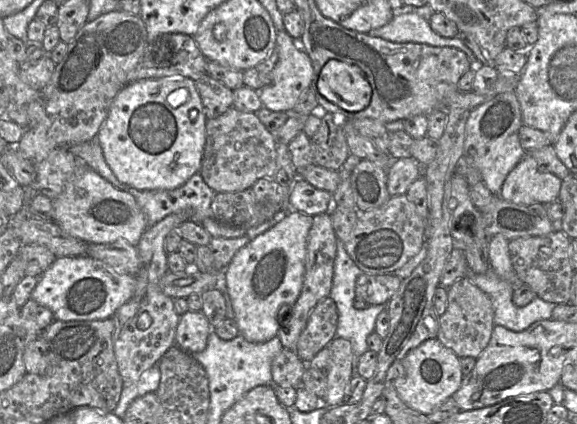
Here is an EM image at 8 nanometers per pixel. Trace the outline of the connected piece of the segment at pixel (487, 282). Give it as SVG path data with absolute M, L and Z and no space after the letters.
M467 265L465 277L490 297L494 325L521 332L534 322L551 318L556 304L535 297L523 307L515 306L512 302L513 286L498 277L491 268L484 274L476 274Z

